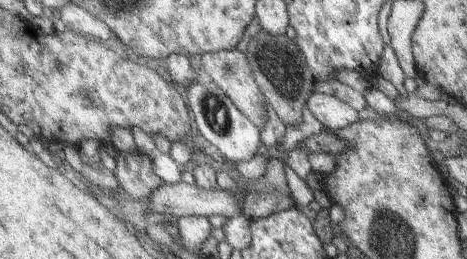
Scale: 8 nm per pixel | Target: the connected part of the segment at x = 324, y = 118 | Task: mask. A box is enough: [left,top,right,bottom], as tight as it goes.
[306,92,361,131]

